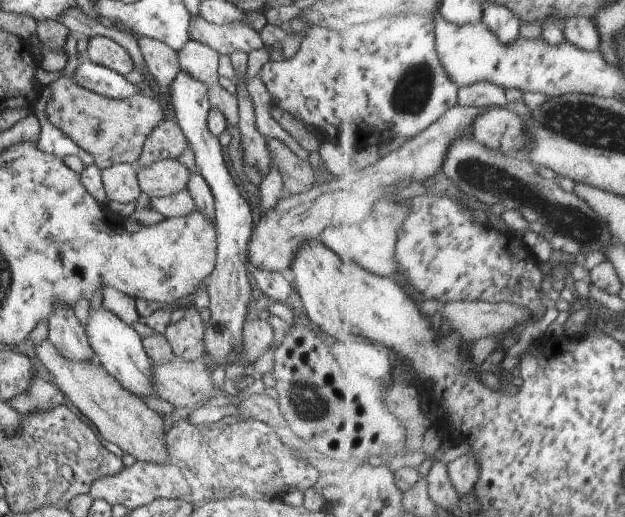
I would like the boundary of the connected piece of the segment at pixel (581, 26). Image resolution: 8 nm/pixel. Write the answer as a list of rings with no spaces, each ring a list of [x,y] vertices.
[[[582,16],[566,19],[566,21],[563,21],[563,32],[566,40],[586,51],[600,50],[602,38],[593,19]]]

